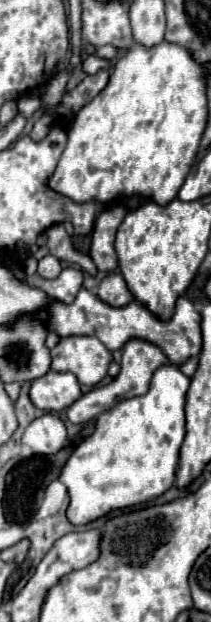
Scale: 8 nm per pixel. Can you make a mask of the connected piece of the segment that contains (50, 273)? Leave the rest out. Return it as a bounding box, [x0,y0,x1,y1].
[38,255,62,279]

